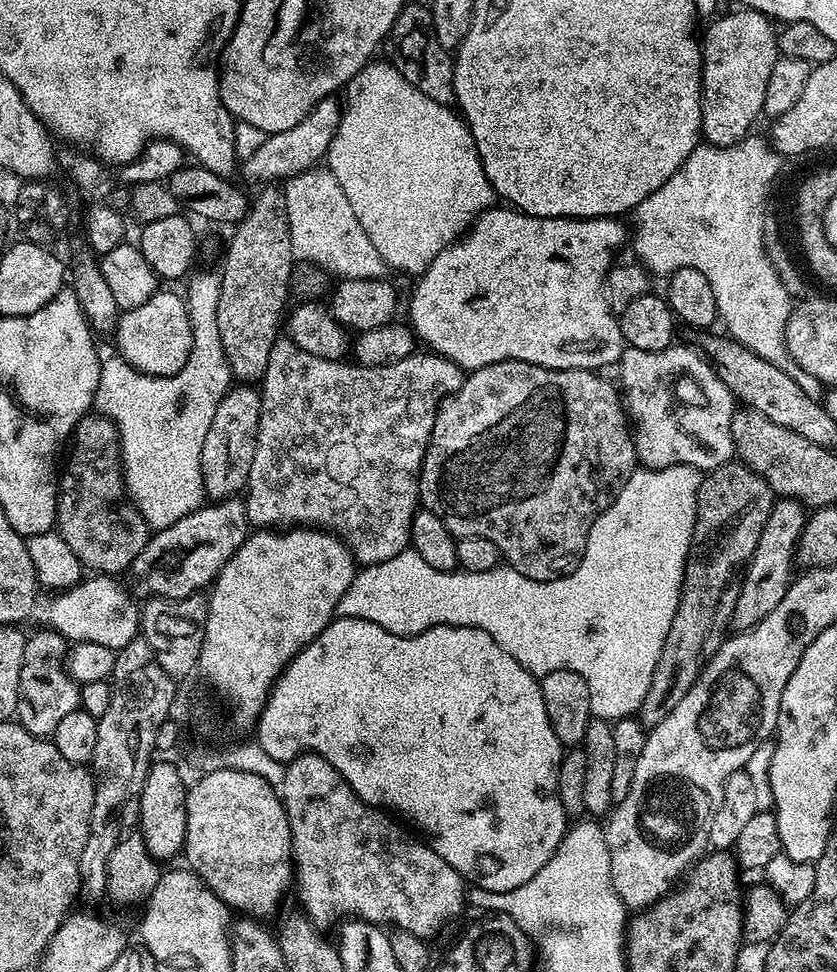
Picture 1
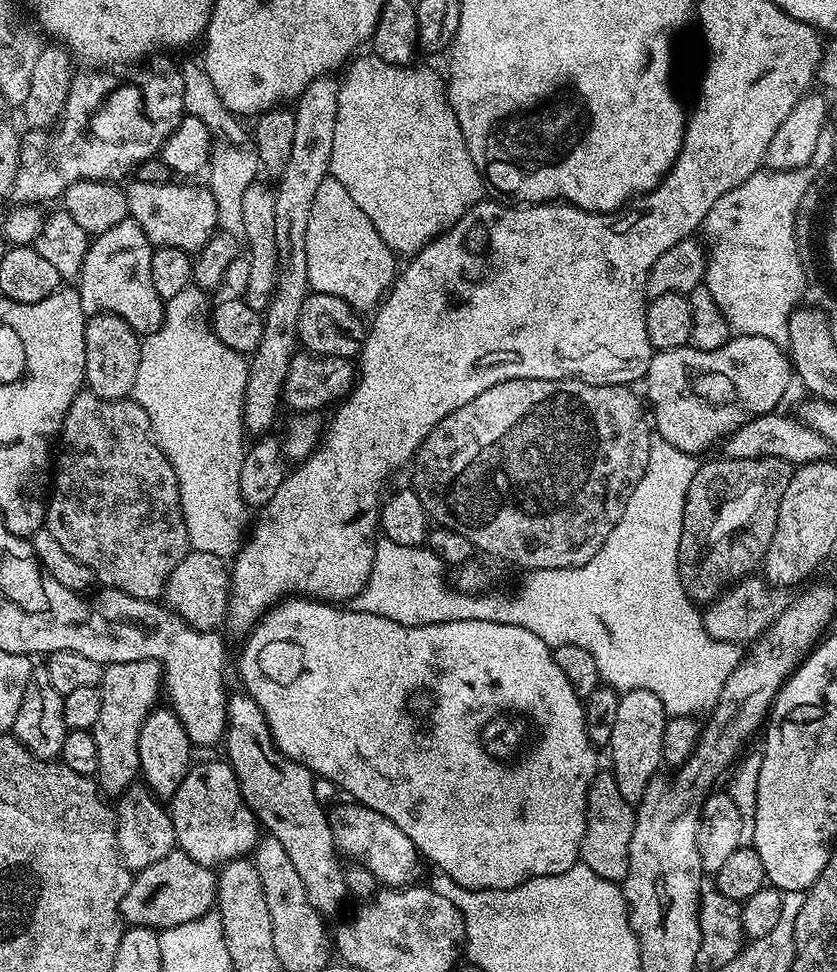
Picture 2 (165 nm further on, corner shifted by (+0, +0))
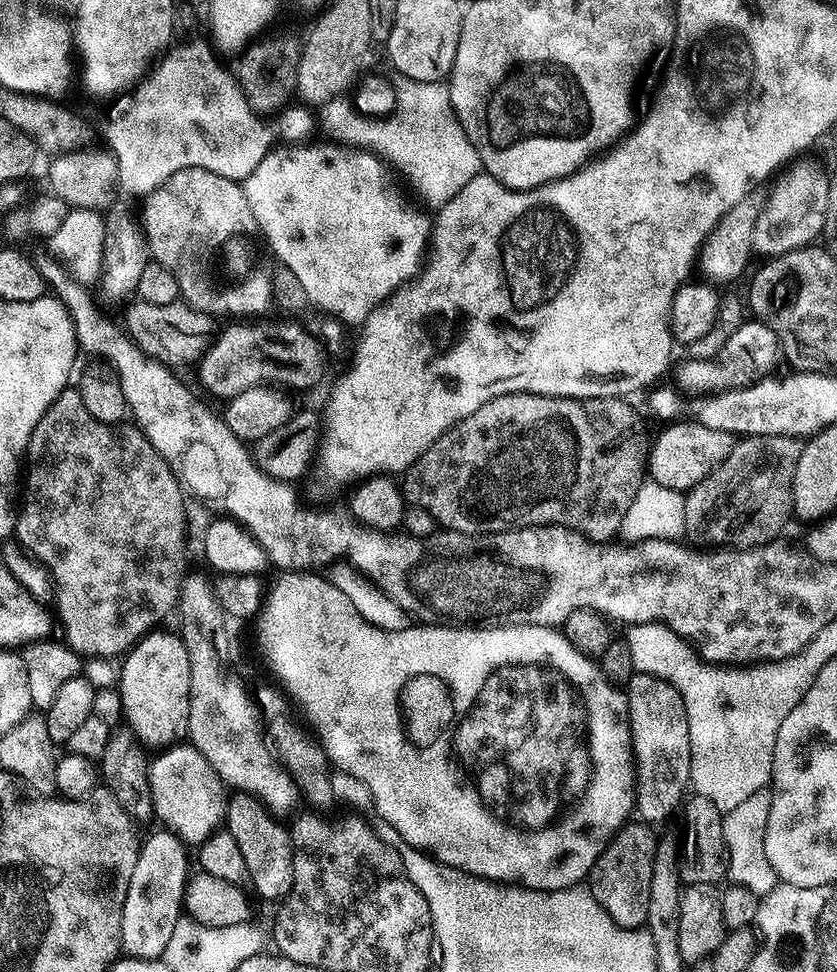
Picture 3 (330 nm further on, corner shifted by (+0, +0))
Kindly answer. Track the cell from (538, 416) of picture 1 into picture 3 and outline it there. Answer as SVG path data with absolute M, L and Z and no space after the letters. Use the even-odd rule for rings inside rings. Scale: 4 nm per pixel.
M511 392L505 396L486 402L486 406L478 406L470 418L458 422L426 454L419 456L402 476L402 491L405 501L413 508L426 510L430 518L436 520L441 529L449 532L461 532L463 536L494 536L497 532L514 532L522 528L566 528L570 532L578 532L585 539L595 542L608 542L619 533L622 518L626 518L626 510L630 510L630 502L634 502L634 494L644 484L650 451L650 435L644 420L628 405L627 399L618 396L601 396L599 400L576 400L573 396L539 396L529 392Z

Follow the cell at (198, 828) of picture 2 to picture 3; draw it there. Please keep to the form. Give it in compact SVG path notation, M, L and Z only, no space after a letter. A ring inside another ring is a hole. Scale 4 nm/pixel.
M181 742L159 753L160 760L150 764L152 778L152 805L155 815L160 816L161 825L175 832L185 842L203 842L212 837L218 826L225 823L228 814L229 793L225 784L214 774L210 762L192 747Z

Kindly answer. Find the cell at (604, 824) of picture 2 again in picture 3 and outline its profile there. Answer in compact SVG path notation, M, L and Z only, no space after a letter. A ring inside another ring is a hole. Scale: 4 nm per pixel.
M629 822L612 837L602 854L586 873L586 886L594 898L623 928L644 928L650 901L650 878L653 873L657 833L643 822Z

